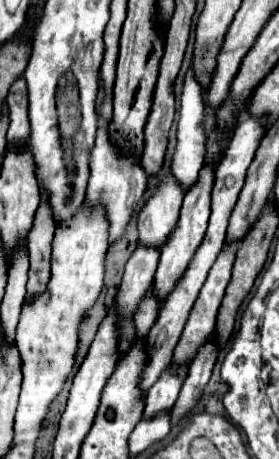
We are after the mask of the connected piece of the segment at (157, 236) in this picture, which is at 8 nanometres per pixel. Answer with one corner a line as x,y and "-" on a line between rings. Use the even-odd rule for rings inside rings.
172,174
160,180
138,214
140,240
146,248
162,248
178,224
178,212
182,206
182,188
178,188

